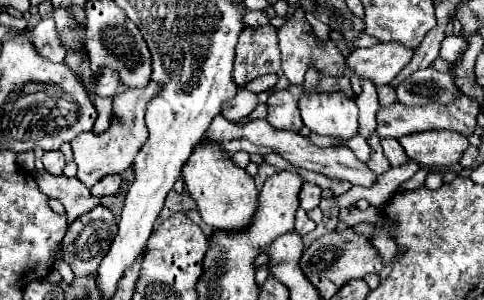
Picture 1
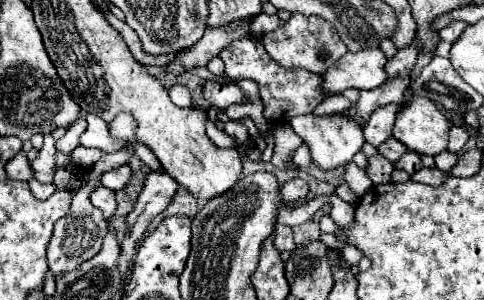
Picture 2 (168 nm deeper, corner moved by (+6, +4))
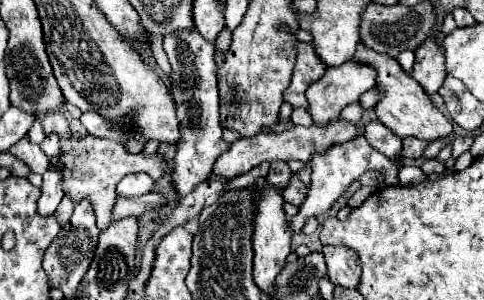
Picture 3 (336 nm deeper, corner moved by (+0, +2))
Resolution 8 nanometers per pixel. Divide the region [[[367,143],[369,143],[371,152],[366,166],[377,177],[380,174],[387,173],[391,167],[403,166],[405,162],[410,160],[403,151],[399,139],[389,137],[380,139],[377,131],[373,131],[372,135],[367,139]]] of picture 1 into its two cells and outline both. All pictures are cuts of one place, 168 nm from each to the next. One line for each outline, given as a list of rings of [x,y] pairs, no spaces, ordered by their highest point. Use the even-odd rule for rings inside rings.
[[[373,131],[372,135],[367,139],[367,143],[371,148],[369,159],[367,159],[366,166],[379,177],[380,174],[387,173],[391,169],[387,157],[384,156],[384,152],[380,143],[380,136],[377,131]]]
[[[383,138],[380,139],[380,143],[384,152],[384,156],[387,157],[387,161],[392,167],[403,166],[405,162],[410,158],[403,151],[403,147],[399,143],[399,139],[395,138]]]

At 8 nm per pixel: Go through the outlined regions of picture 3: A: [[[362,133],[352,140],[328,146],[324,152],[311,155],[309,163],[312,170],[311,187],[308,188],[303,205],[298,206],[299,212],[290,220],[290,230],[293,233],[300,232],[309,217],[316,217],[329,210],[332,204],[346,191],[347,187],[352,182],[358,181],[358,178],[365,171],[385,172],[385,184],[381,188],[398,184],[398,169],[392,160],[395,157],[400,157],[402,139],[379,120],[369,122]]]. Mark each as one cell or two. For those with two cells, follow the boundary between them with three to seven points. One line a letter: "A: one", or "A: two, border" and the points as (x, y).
A: two, border (363, 133), (374, 149), (392, 159)

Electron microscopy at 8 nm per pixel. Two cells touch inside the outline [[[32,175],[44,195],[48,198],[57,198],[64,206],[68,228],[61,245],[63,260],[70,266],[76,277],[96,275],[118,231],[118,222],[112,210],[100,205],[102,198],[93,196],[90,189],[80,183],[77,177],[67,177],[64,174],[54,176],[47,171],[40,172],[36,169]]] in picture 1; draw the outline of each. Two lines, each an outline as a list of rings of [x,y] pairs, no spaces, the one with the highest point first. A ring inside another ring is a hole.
[[[36,169],[32,175],[44,195],[57,198],[64,206],[68,225],[101,203],[102,198],[93,196],[90,189],[80,183],[77,177],[67,177],[64,174],[54,176],[47,171],[40,172]]]
[[[98,205],[91,212],[82,214],[68,225],[67,233],[62,240],[63,260],[70,266],[76,277],[96,275],[101,261],[110,248],[118,231],[118,222],[110,208]]]

